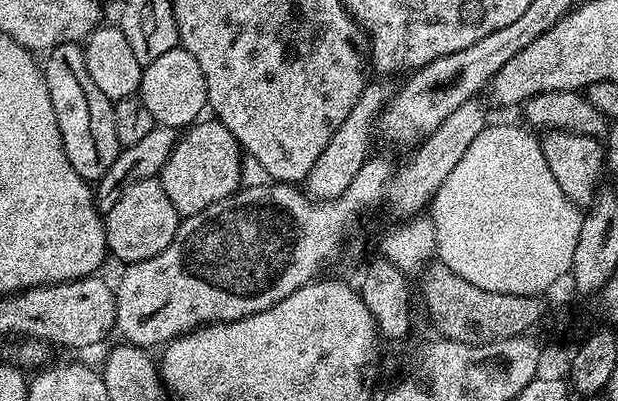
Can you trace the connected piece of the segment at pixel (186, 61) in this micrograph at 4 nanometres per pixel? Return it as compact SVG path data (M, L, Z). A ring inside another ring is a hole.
M183 47L166 51L166 55L144 66L138 96L158 125L180 131L201 120L203 113L200 112L205 112L208 92L202 67L198 67L198 59L194 59L194 55L190 55L190 51L186 51Z

